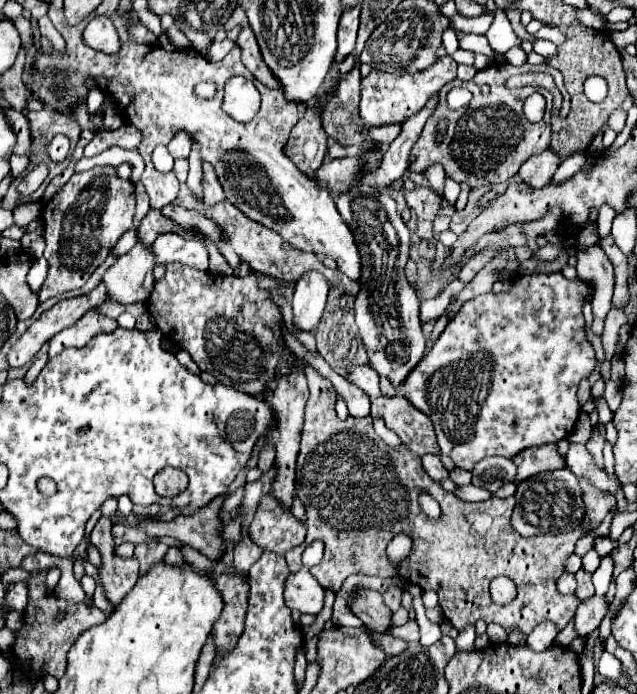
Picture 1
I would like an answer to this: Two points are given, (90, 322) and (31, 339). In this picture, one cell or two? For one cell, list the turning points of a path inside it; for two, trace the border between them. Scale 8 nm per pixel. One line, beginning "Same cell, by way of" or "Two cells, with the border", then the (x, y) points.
Two cells, with the border (46, 347), (48, 342), (57, 333), (74, 325), (85, 313), (96, 310)

